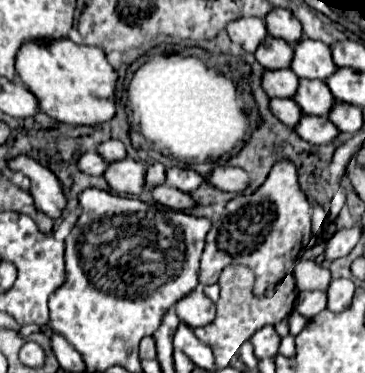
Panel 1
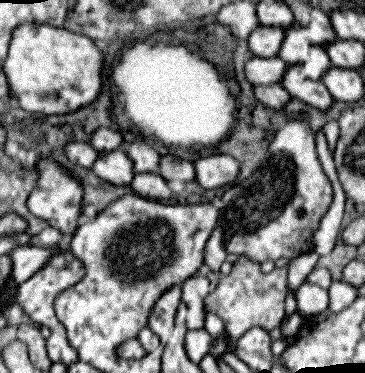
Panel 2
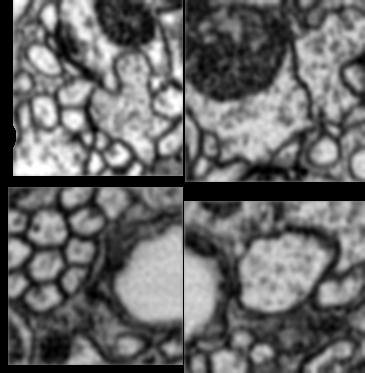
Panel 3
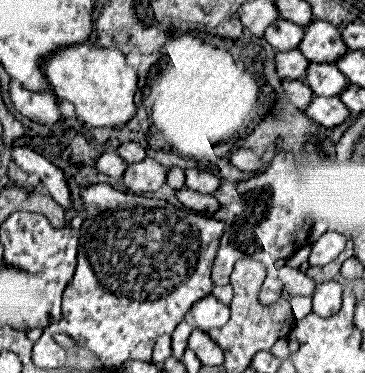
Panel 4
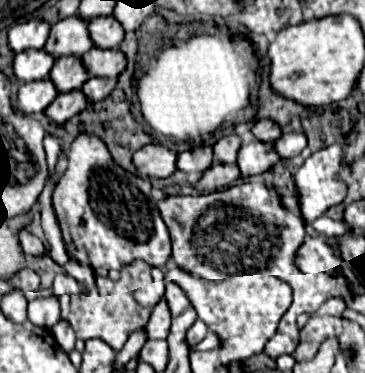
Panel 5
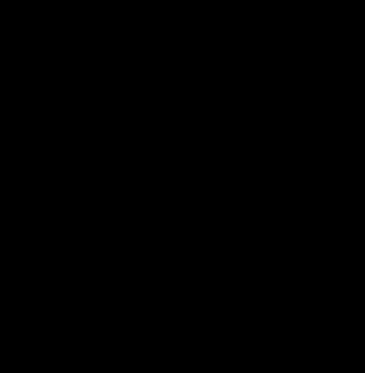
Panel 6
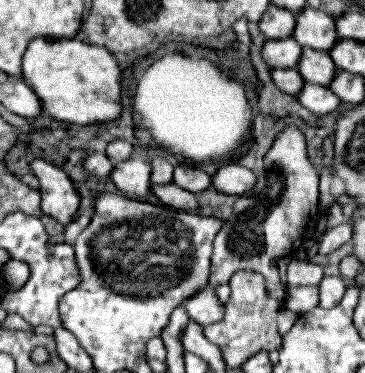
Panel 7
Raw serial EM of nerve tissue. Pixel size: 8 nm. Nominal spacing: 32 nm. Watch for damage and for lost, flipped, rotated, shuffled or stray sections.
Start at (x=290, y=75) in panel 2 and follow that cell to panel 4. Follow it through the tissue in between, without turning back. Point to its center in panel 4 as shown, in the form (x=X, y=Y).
(x=323, y=79)

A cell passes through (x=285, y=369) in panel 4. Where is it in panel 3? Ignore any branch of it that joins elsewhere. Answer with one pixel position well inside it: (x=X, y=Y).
(x=95, y=163)

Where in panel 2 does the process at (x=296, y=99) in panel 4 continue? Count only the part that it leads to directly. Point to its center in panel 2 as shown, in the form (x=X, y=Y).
(x=275, y=97)

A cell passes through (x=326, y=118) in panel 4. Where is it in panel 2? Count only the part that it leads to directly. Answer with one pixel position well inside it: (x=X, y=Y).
(x=313, y=92)

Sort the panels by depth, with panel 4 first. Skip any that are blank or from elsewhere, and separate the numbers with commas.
4, 3, 1, 7, 5, 2

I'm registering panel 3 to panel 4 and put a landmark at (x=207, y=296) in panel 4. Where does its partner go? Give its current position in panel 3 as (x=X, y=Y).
(x=174, y=87)

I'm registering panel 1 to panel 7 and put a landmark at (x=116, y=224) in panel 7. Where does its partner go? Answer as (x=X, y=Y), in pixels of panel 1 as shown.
(x=106, y=222)

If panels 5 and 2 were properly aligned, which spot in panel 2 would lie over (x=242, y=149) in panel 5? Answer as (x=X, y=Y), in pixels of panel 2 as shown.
(x=133, y=160)

